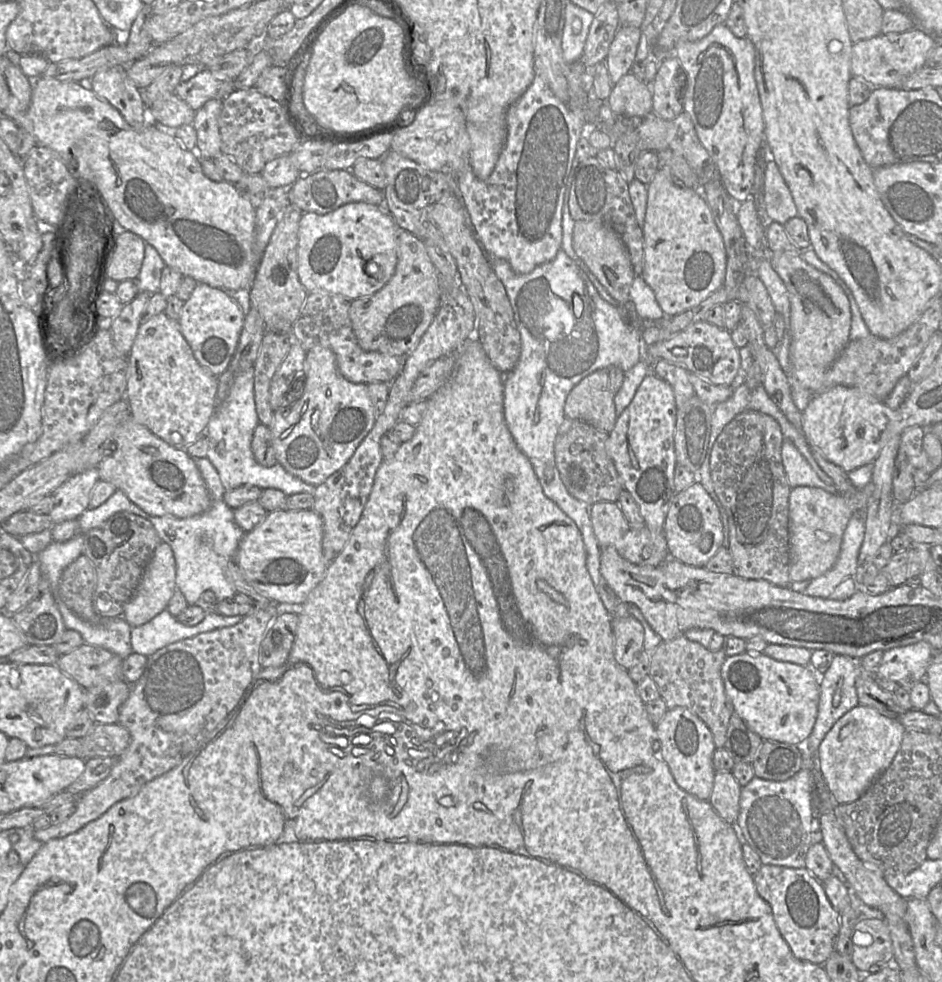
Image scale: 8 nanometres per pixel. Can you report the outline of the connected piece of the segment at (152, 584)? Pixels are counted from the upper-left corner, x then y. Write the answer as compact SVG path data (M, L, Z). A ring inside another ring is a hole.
M163 541L155 548L141 580L125 604L122 618L133 628L164 611L176 589L176 562L171 547Z

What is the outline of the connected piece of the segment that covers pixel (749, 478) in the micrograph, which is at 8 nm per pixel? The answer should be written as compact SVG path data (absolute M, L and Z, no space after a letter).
M755 410L739 413L722 430L710 457L711 477L715 492L728 515L730 551L734 575L744 579L766 580L779 587L790 587L789 496L791 486L782 463L784 441L779 423Z

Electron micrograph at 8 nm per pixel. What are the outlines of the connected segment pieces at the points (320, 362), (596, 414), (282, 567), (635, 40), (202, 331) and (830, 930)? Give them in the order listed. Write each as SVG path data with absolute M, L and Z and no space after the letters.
M314 346L310 350L306 352L306 358L304 360L304 375L303 375L304 381L305 381L305 388L304 393L302 397L295 402L293 405L289 406L288 408L280 408L276 411L274 411L272 422L269 426L269 431L271 433L271 441L272 446L275 452L276 460L277 462L289 473L296 476L300 480L314 485L319 486L320 484L324 483L325 480L330 477L332 474L337 472L339 469L341 469L353 456L355 453L357 447L361 443L361 441L367 436L367 434L372 430L378 413L370 399L369 393L368 393L368 386L364 383L353 383L344 378L337 369L336 364L336 357L332 350L330 350L327 347L324 346Z
M600 369L582 379L568 394L564 405L567 419L579 420L610 433L618 415L615 394L610 389L608 369Z
M313 509L268 512L252 531L246 532L238 546L235 560L247 582L275 604L302 605L309 593L323 579L330 564L324 556L323 520Z
M620 26L618 28L605 59L613 85L622 76L628 74L635 63L640 36L641 29L638 27Z
M198 283L189 299L184 302L178 320L181 332L191 347L197 361L216 377L229 366L235 353L245 314L239 303L227 291Z
M762 864L753 878L760 897L772 910L775 925L791 953L799 960L824 965L835 951L840 913L831 906L822 883L805 867Z

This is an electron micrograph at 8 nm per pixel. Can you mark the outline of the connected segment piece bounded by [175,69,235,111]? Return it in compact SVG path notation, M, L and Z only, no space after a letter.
M203 69L189 81L180 82L175 94L194 111L198 111L209 100L224 100L234 90L234 80L218 79L209 69Z

